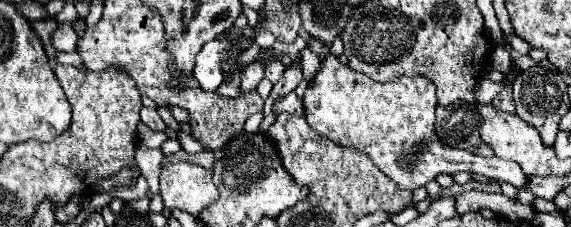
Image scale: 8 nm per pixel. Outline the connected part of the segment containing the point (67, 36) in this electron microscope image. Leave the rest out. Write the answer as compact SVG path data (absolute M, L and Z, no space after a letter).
M59 24L57 30L53 32L51 40L53 40L55 50L59 50L59 52L75 52L79 38L77 38L75 30L71 28L71 24Z

